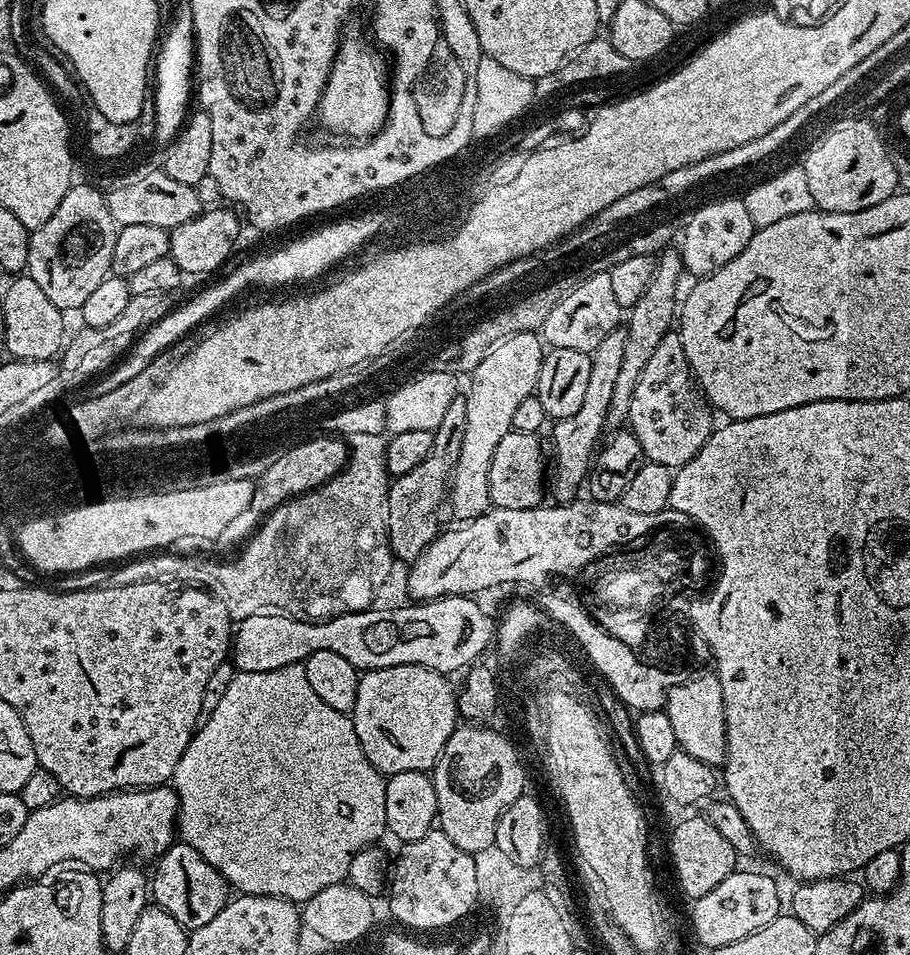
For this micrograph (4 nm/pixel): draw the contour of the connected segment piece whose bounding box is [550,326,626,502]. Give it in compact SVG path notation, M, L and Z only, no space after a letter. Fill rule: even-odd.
M617 326L606 334L602 342L598 342L596 349L590 353L590 378L586 381L586 398L582 398L578 414L565 420L557 420L551 425L553 428L552 452L550 448L550 492L557 496L557 501L577 499L579 492L576 491L579 488L581 491L585 483L594 449L601 439L600 431L606 428L608 407L614 398L614 382L618 382L618 374L622 370L622 354L625 350L626 332L623 327Z

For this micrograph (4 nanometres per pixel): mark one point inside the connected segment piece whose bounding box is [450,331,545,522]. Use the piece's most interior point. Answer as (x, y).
(508, 372)

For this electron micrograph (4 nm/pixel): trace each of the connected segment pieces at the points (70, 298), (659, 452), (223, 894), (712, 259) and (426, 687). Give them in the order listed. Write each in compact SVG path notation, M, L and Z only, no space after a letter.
M73 183L66 198L58 202L58 210L54 210L42 226L31 229L27 275L42 286L42 294L46 294L56 308L79 310L112 271L117 231L118 225L110 214L105 193L88 184Z
M669 330L658 346L654 346L654 354L650 354L650 360L638 378L628 411L630 431L651 463L665 464L667 468L678 470L693 460L711 438L714 431L712 416L713 409L704 399L682 350L679 331Z
M173 842L155 861L156 869L150 872L150 896L155 907L166 910L186 930L206 926L218 910L230 899L228 879L210 862L203 860L194 846Z
M743 199L716 200L713 204L702 205L701 208L689 218L688 225L686 225L685 228L683 226L682 235L678 240L678 251L684 263L685 273L687 273L689 277L692 275L692 278L703 278L714 274L722 266L726 266L731 260L738 258L738 254L742 254L742 250L746 250L753 231L754 225L750 218L750 210L746 210Z
M394 665L365 671L358 679L358 690L350 713L352 729L368 761L381 772L393 776L403 772L428 772L436 767L442 746L458 726L458 696L448 685L449 677L422 665Z

